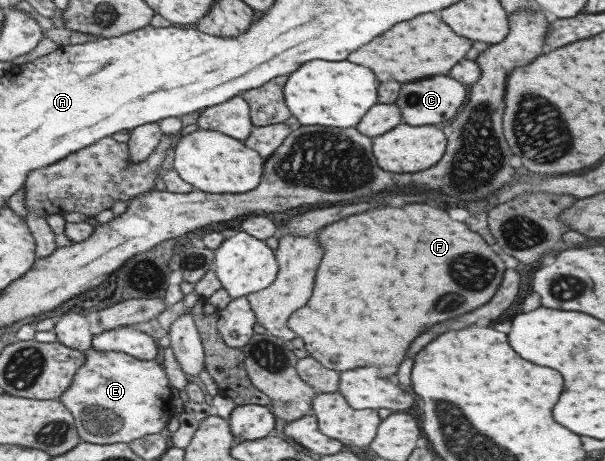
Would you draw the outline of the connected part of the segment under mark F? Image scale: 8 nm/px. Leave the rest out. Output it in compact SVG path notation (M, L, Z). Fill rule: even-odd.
M410 203L404 207L384 207L384 209L374 209L374 211L366 211L366 213L358 213L358 215L350 215L344 217L342 223L334 221L330 225L326 225L318 235L316 235L320 247L322 247L322 259L316 267L316 275L314 275L314 287L312 287L312 295L308 299L308 303L304 307L300 307L298 311L293 311L287 319L287 326L303 341L303 347L308 352L308 356L314 358L325 369L332 369L338 373L355 369L356 367L374 367L378 376L388 377L395 374L398 363L404 357L404 351L408 349L410 341L420 335L428 325L434 325L438 321L444 319L452 319L454 315L462 315L464 311L476 309L480 305L488 301L488 297L492 297L498 284L502 281L505 270L505 257L495 253L488 244L482 241L480 235L468 231L468 227L460 221L452 221L446 211L430 207L430 205L422 205L422 203Z

